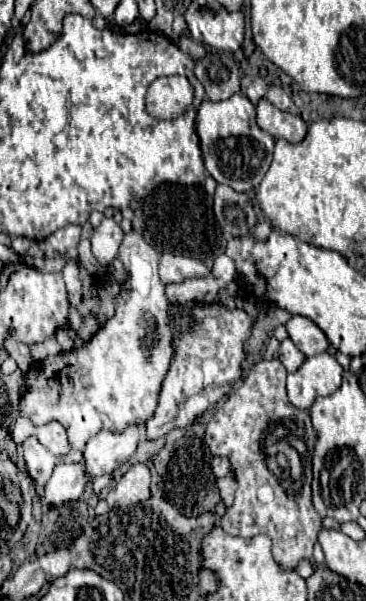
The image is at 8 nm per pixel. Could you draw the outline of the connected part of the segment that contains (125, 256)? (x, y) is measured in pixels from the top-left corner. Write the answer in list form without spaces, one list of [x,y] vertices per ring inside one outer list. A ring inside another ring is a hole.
[[[130,231],[124,235],[120,245],[120,261],[130,273],[130,279],[122,285],[120,295],[116,297],[116,313],[112,319],[106,321],[106,325],[88,341],[86,347],[76,351],[66,351],[58,357],[48,357],[42,365],[42,369],[32,369],[26,373],[26,391],[20,401],[20,413],[30,417],[30,421],[36,427],[42,427],[50,421],[58,421],[66,433],[70,451],[64,457],[52,455],[36,437],[28,437],[24,447],[24,459],[26,469],[30,477],[36,481],[36,485],[44,487],[46,481],[52,475],[52,469],[58,463],[74,463],[82,461],[82,451],[90,437],[94,437],[100,429],[108,431],[122,431],[132,423],[146,423],[158,403],[158,393],[162,387],[162,381],[168,373],[170,359],[172,359],[172,337],[170,337],[170,325],[168,325],[168,299],[164,295],[164,283],[158,277],[158,253],[152,245],[144,241],[144,237],[138,231]]]

